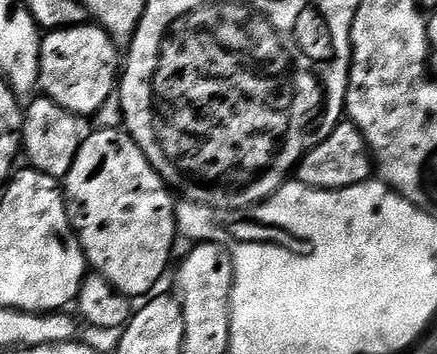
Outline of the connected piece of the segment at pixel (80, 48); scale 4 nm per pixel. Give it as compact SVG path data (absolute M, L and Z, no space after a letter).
M99 25L49 31L40 41L39 90L77 117L95 116L113 98L122 71L117 40Z

